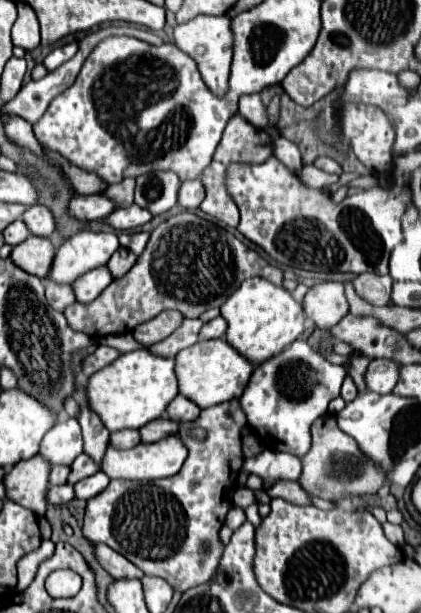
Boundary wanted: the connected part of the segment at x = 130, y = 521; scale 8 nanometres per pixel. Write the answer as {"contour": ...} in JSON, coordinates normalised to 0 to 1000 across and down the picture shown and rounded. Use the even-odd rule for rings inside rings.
{"contour":[[[565,651],[485,667],[475,680],[456,690],[428,690],[423,713],[447,732],[447,746],[432,759],[432,768],[423,768],[423,775],[413,778],[371,781],[371,785],[266,781],[261,791],[238,808],[209,814],[200,856],[195,856],[200,876],[219,886],[247,886],[266,892],[285,905],[304,909],[347,938],[394,945],[413,958],[413,964],[437,967],[451,958],[499,948],[523,918],[532,896],[518,869],[532,856],[537,837],[551,827],[551,808],[556,798],[565,794],[565,772],[575,768],[580,759],[575,713],[570,713],[580,693],[584,693],[584,680],[565,661]],[[461,700],[485,700],[489,713],[485,716],[461,713],[451,706]]]}

